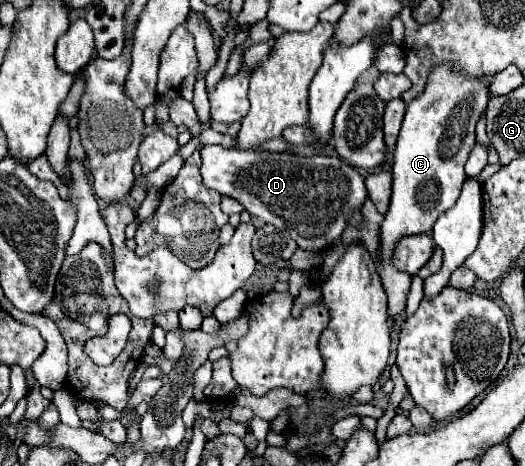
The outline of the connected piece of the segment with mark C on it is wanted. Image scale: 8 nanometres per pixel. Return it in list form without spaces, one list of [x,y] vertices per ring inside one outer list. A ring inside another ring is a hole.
[[[445,62],[431,70],[423,94],[407,104],[405,120],[393,152],[391,204],[379,228],[379,248],[375,258],[377,274],[381,278],[383,290],[387,292],[387,314],[391,320],[403,314],[405,300],[411,288],[411,274],[403,274],[395,268],[393,250],[397,242],[405,236],[431,232],[439,214],[443,214],[457,202],[461,186],[467,180],[463,166],[469,150],[475,144],[475,126],[479,116],[485,114],[487,102],[489,76],[463,78],[449,62]]]

